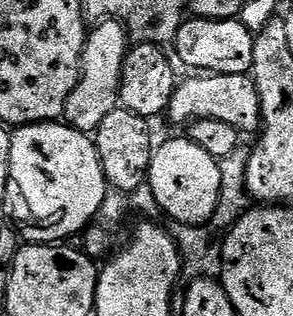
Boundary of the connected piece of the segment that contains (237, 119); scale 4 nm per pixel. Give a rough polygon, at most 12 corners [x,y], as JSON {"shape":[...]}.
{"shape":[[201,73],[178,82],[167,119],[261,130],[249,75]]}

